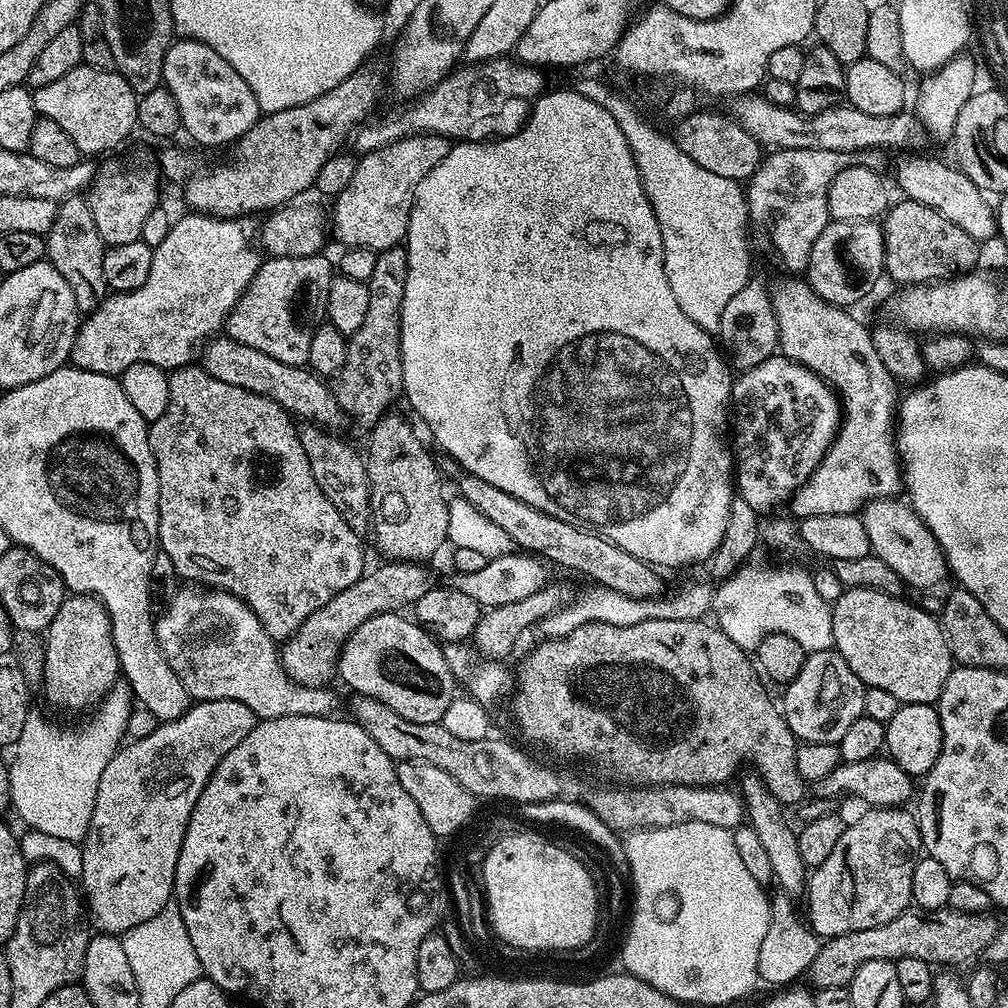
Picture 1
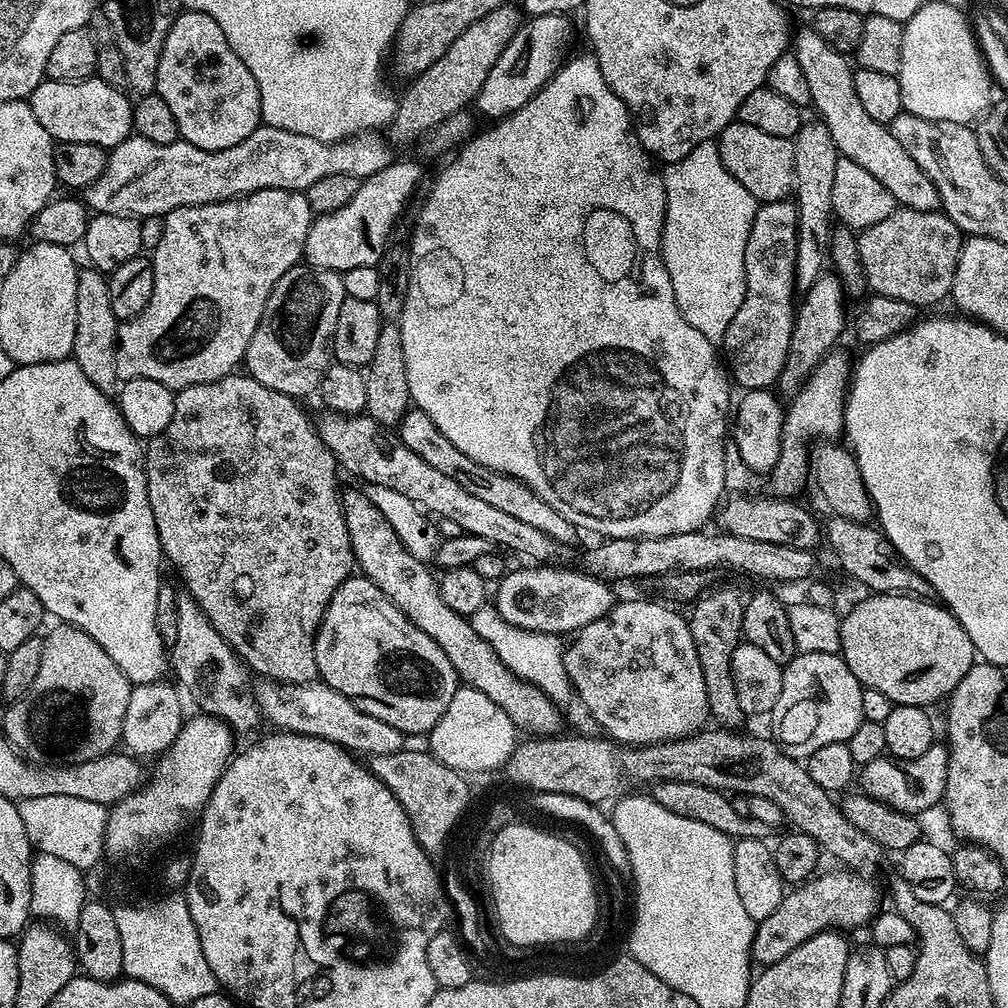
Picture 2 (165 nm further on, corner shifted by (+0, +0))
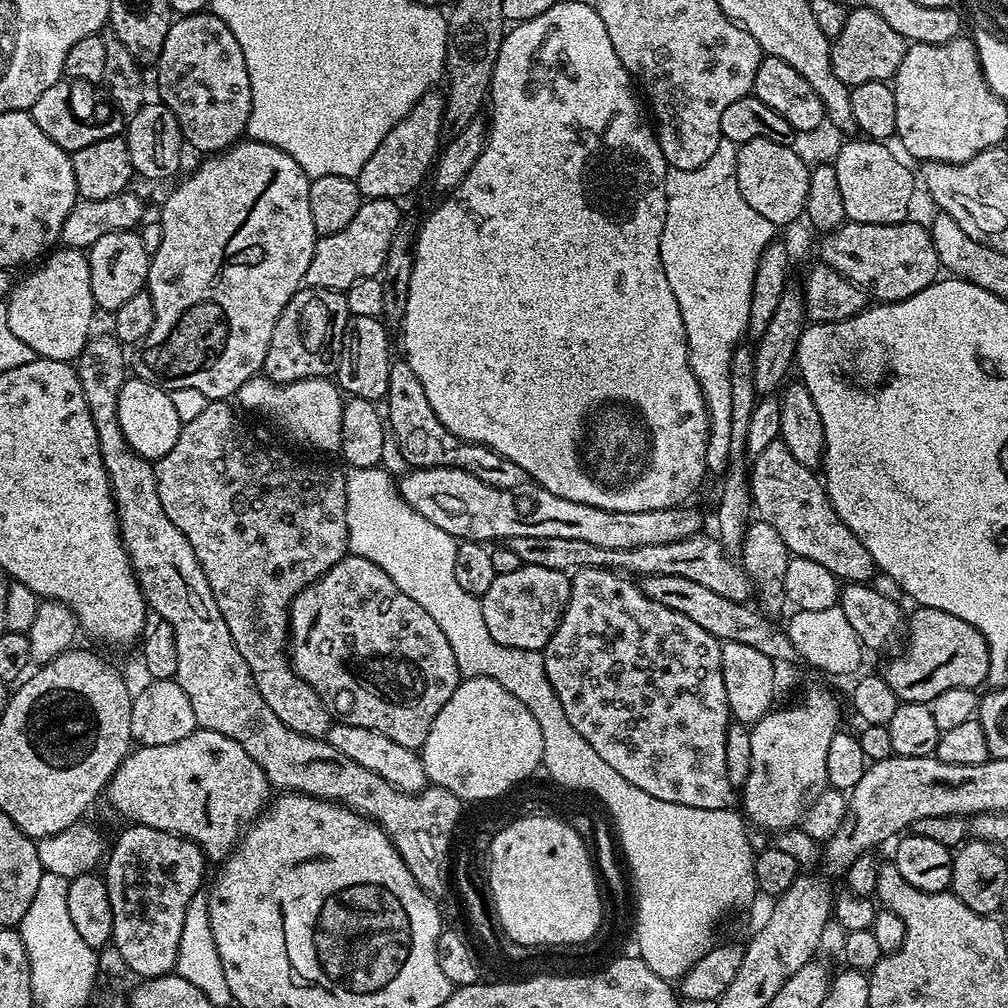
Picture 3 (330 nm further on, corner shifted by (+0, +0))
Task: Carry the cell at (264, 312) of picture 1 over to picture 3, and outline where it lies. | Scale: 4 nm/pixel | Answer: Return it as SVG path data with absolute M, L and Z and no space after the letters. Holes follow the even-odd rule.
M301 287L294 298L286 302L274 326L274 334L270 334L263 375L275 384L289 384L319 376L331 377L340 364L342 334L346 330L348 317L344 293L325 288Z

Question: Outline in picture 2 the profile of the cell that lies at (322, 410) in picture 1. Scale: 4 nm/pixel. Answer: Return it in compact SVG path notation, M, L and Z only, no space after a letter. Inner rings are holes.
M325 411L321 420L315 421L316 433L326 442L334 454L337 465L352 476L365 480L368 486L386 486L398 490L405 498L410 498L417 508L440 520L449 520L457 524L461 532L469 532L478 538L486 538L497 549L509 548L512 552L521 552L529 556L532 562L568 562L574 551L571 544L559 544L550 534L527 525L519 518L505 514L494 506L489 506L483 498L477 498L458 486L454 478L440 473L435 466L422 462L410 446L401 442L399 435L393 434L367 414L343 416L340 412ZM392 434L392 436L391 436ZM433 512L433 513L432 513ZM436 515L436 516L435 516Z

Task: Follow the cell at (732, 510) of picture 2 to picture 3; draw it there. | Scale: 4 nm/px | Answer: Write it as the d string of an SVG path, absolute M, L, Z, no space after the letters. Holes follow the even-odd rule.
M414 468L405 471L404 477L399 477L398 491L402 499L409 504L418 514L422 514L422 518L426 518L426 522L434 522L434 526L438 526L438 530L446 530L446 534L450 534L457 541L475 540L477 542L489 542L488 540L496 540L492 542L507 541L510 536L525 536L526 538L575 538L581 542L590 542L593 546L606 546L608 550L626 550L634 546L652 546L654 542L678 542L682 538L690 538L697 535L701 531L700 516L692 510L684 509L684 506L675 506L673 508L663 508L662 510L642 510L641 512L619 512L618 510L598 510L598 506L586 506L582 502L570 502L570 498L558 498L558 494L550 494L543 490L536 490L532 496L532 501L525 508L520 508L520 504L515 500L513 493L507 488L495 488L494 486L486 486L486 482L478 482L478 478L474 478L474 474L470 474L461 468Z

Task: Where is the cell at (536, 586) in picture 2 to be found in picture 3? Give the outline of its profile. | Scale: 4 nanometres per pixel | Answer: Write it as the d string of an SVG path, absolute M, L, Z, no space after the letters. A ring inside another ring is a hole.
M521 564L518 570L513 570L510 574L496 576L494 582L490 582L490 590L486 590L486 594L479 597L482 618L486 618L486 630L490 630L490 638L494 638L494 642L502 642L502 646L540 652L550 642L550 638L566 610L571 589L572 582L569 573L546 570L546 566Z

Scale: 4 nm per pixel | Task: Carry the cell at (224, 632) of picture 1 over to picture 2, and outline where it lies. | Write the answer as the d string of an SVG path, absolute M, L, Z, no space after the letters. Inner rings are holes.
M260 682L260 685L254 689L254 695L256 705L260 707L261 717L267 723L269 720L270 723L276 724L272 726L277 729L329 740L331 744L347 748L349 752L364 758L378 754L394 754L405 747L405 733L382 722L382 718L374 718L370 714L360 712L350 698L338 694L338 690L334 690L329 684Z

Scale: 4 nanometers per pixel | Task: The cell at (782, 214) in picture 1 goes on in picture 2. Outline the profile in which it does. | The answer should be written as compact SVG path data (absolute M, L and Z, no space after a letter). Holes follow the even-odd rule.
M791 199L775 200L769 204L761 203L754 214L754 222L750 226L750 238L746 238L746 294L742 298L742 306L738 306L738 314L734 314L730 326L726 326L726 334L722 341L722 360L726 365L727 371L730 373L730 380L737 389L753 392L759 388L771 389L777 383L782 374L782 370L788 361L788 352L792 348L790 346L790 338L792 337L792 327L796 321L796 309L798 289L796 279L794 278L794 258L798 250L798 210L795 203Z

